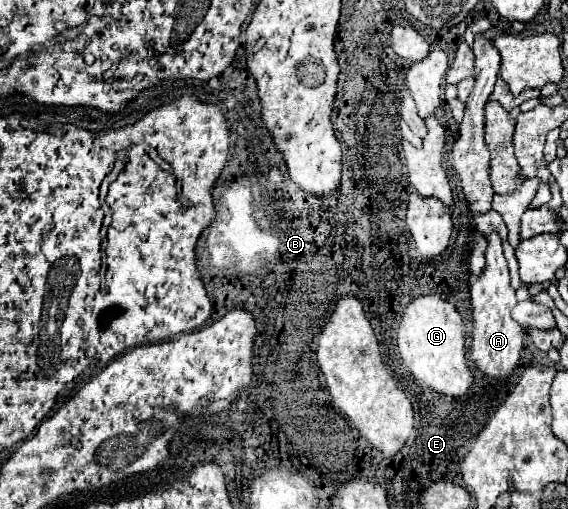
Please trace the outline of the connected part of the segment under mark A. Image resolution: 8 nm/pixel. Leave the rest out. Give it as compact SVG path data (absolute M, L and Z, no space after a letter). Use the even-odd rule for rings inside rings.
M490 232L486 236L486 266L480 276L476 276L474 282L470 282L470 302L472 302L472 342L470 342L470 360L490 378L504 380L508 378L520 358L522 350L522 338L524 338L524 328L514 322L512 318L512 308L516 306L516 296L514 288L510 286L510 274L508 274L508 264L502 254L502 240L496 232Z

